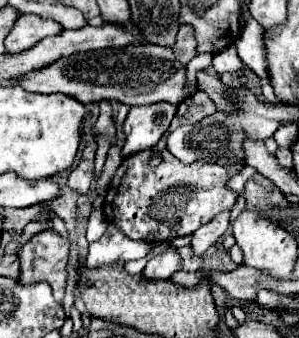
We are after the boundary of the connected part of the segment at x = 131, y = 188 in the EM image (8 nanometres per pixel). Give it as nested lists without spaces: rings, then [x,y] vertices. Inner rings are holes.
[[[165,137],[155,145],[155,151],[161,151],[163,157],[161,165],[155,169],[149,167],[153,153],[149,149],[125,157],[109,185],[109,193],[103,203],[103,211],[109,223],[119,227],[129,239],[163,243],[173,237],[191,235],[201,225],[209,223],[213,217],[229,211],[235,205],[239,193],[227,189],[227,181],[237,175],[243,165],[221,167],[205,161],[183,165],[165,149]]]

